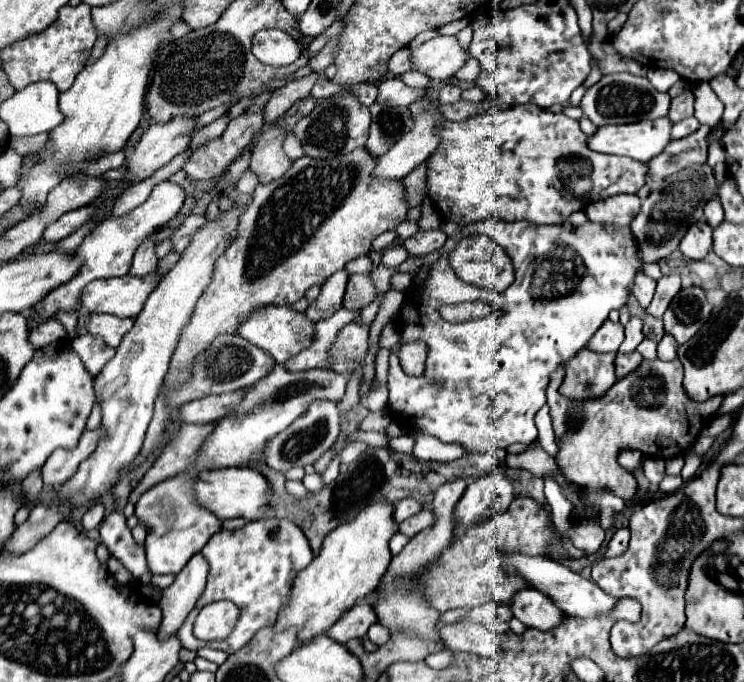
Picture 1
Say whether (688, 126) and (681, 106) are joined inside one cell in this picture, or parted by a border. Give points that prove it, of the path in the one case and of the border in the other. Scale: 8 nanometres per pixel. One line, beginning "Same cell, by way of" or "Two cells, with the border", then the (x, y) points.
Two cells, with the border (672, 125), (678, 124), (679, 122), (681, 122), (682, 119), (694, 117)

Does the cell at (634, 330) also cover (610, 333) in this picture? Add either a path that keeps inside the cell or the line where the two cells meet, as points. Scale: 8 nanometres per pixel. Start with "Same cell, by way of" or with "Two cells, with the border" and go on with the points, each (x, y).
Two cells, with the border (618, 353), (619, 346), (623, 343), (623, 340), (625, 339), (624, 327)

